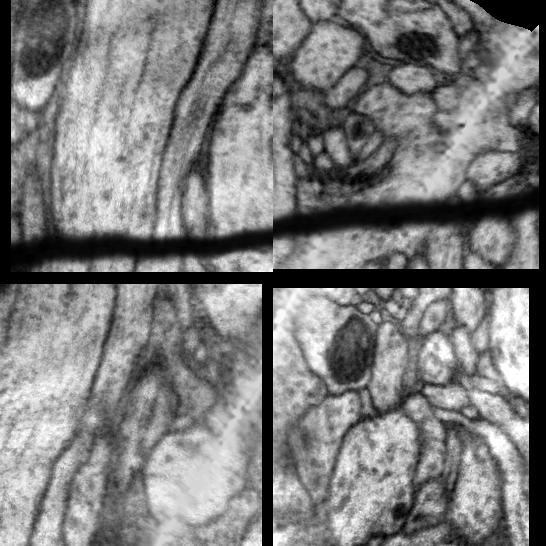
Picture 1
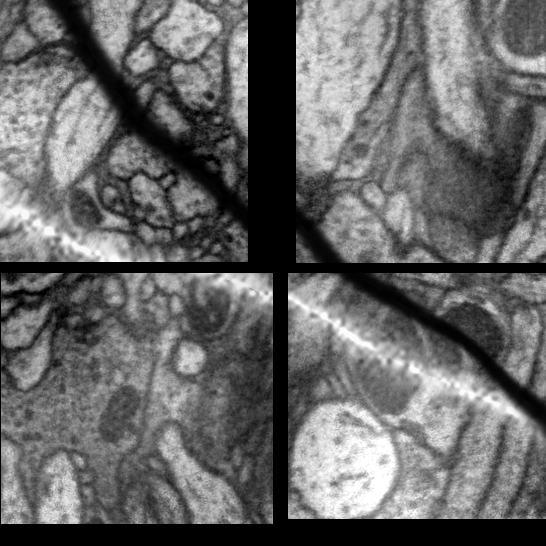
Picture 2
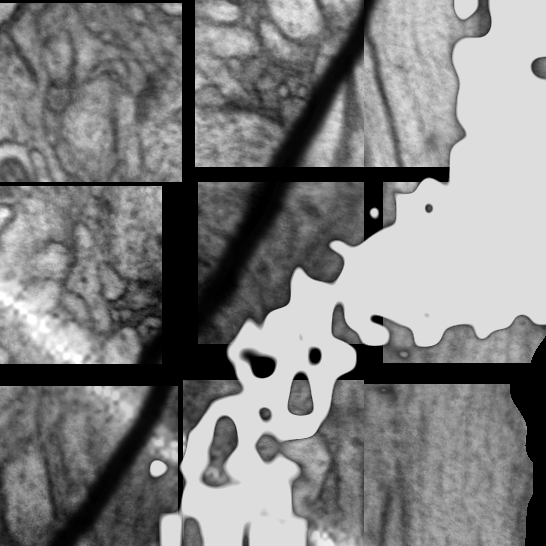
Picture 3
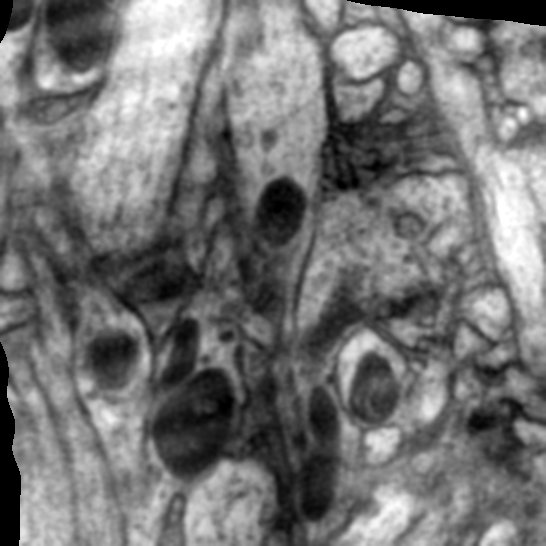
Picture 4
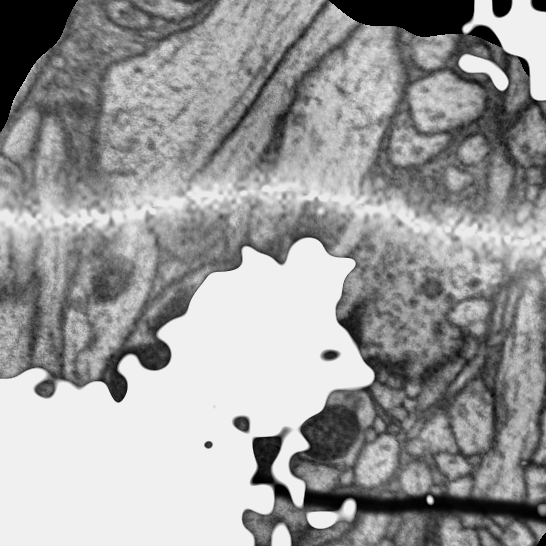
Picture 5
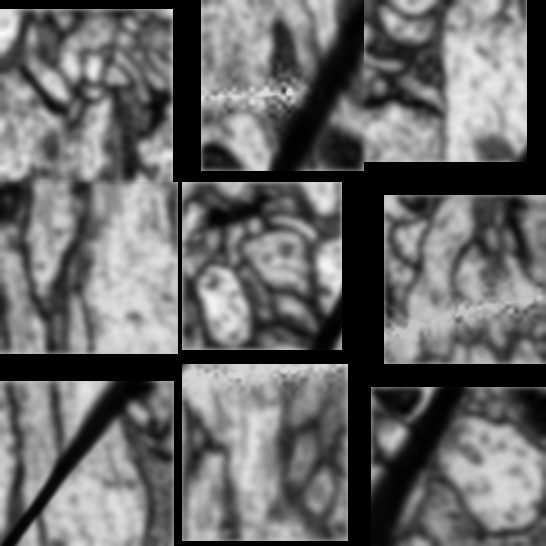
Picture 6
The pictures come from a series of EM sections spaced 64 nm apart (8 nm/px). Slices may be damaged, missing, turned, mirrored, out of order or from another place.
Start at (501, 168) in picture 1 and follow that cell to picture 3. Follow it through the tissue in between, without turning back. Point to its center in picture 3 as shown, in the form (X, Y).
(88, 131)

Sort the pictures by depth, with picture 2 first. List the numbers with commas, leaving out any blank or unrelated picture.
2, 4, 5, 6, 3, 1

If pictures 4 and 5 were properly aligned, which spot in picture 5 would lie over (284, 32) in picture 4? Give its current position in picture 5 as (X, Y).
(376, 44)

